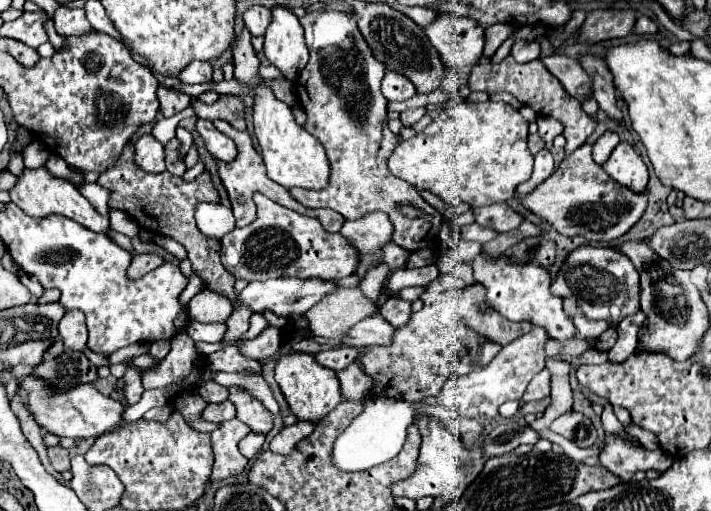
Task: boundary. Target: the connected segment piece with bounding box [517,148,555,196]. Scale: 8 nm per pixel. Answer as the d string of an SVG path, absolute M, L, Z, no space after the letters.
M541 150L541 152L537 152L535 154L535 166L533 166L533 174L531 174L531 178L527 180L527 182L523 182L523 184L519 184L517 186L517 192L523 196L523 194L529 194L531 190L535 190L545 178L549 178L551 174L553 174L553 156L551 156L551 152L549 150Z

